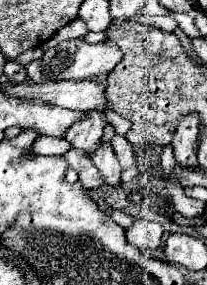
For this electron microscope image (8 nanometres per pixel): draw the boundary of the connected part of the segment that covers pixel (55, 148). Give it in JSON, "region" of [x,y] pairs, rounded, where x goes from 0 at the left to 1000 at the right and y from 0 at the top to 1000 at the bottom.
{"region":[[[198,477],[159,505],[164,537],[208,547],[290,547],[348,519],[314,484]]]}

